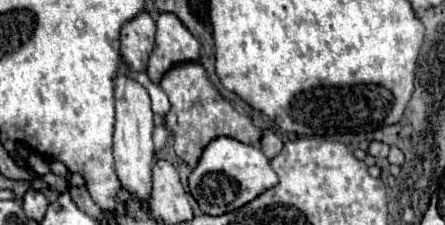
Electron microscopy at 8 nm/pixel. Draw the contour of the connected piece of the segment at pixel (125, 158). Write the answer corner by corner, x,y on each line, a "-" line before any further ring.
122,62
116,78
114,78
114,98
116,98
116,132
114,132
114,162
116,172
122,182
122,188
128,188
138,198
148,198
152,190
152,160
154,160
154,144
152,144
152,110
150,96
142,84
128,76
128,66

